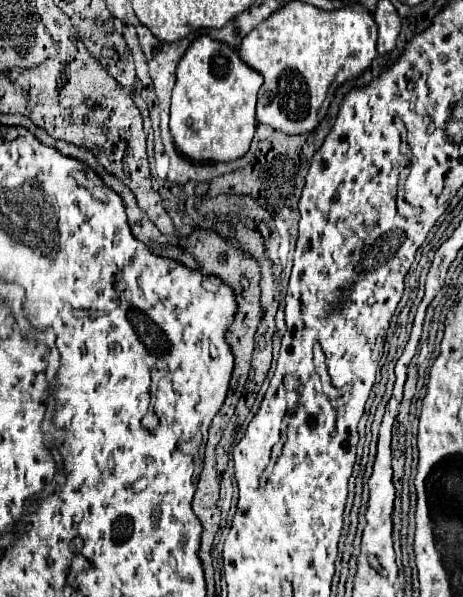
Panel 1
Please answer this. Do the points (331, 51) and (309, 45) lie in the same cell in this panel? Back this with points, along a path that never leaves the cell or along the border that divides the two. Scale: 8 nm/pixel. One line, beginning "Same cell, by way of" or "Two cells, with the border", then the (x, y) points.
Same cell, by way of (320, 53)

